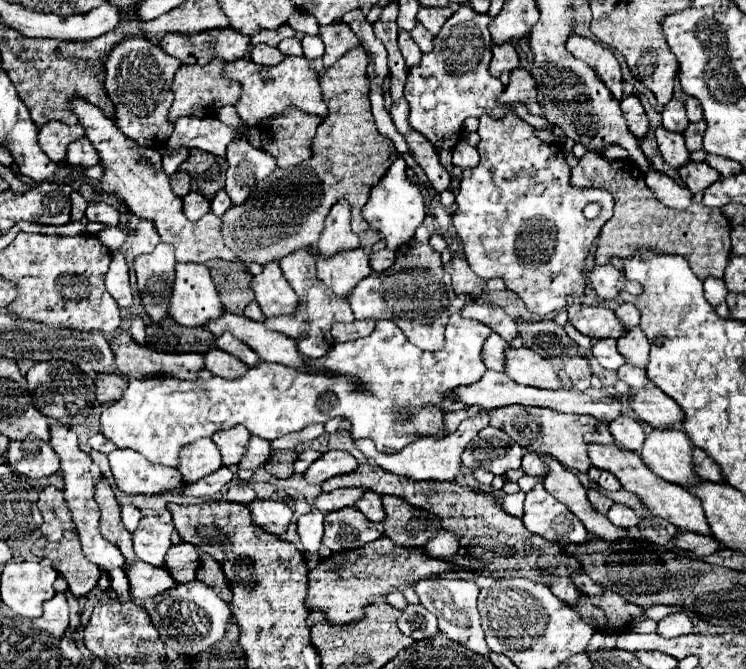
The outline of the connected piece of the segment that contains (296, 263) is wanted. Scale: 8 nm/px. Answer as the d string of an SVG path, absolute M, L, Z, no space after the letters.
M301 248L297 252L293 252L291 256L285 256L283 260L279 260L281 270L285 280L291 284L291 288L297 292L299 296L299 308L289 314L289 316L277 316L277 318L267 318L265 326L277 332L283 332L285 336L293 338L297 342L297 348L309 356L309 358L319 358L323 356L331 346L333 346L333 338L329 334L333 322L353 322L353 312L347 304L345 298L337 296L335 292L331 292L327 286L323 286L319 282L319 278L315 276L315 258L313 254L309 254L307 248Z

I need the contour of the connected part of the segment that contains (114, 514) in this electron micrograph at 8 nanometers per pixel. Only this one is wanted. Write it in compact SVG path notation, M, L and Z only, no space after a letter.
M99 476L97 484L95 484L95 500L101 510L99 530L101 530L103 538L109 540L111 544L115 544L121 550L121 554L125 556L125 560L137 560L137 556L133 552L131 534L127 532L127 528L121 522L121 506L117 502L111 486L107 484L105 476Z

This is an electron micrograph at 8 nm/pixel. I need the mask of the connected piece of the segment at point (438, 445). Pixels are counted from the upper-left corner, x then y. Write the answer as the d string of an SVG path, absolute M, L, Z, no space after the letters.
M481 412L473 418L467 418L459 424L459 428L445 436L443 440L431 440L431 438L419 438L415 440L415 444L409 444L405 450L395 452L395 454L383 454L375 448L375 444L371 440L357 440L355 444L359 446L359 450L363 450L363 454L375 462L377 466L381 466L387 472L393 474L401 474L401 476L409 476L413 480L447 480L453 482L459 472L461 472L461 454L465 450L465 446L471 442L471 438L475 438L479 434L479 430L483 430L489 424L489 414Z

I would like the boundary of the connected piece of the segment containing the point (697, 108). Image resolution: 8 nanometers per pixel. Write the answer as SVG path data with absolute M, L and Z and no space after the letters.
M689 98L685 104L687 104L689 122L699 122L699 120L703 120L703 110L701 110L701 104L699 104L697 98Z

